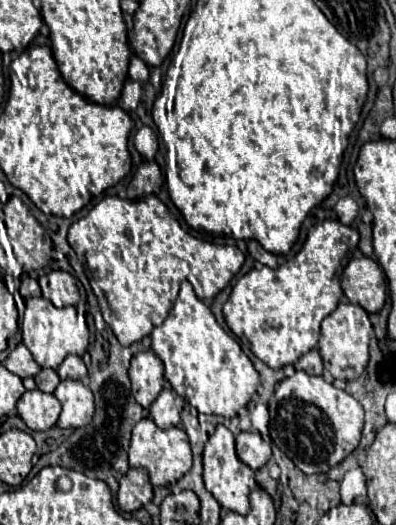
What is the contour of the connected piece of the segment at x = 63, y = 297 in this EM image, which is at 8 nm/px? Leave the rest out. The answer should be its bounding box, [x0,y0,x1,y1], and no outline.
[38,270,79,307]

